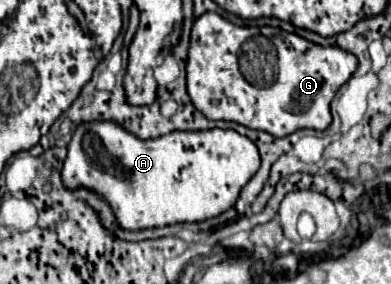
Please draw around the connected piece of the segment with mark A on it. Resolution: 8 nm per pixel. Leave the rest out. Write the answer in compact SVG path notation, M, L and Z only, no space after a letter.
M113 120L81 122L67 146L69 154L63 166L63 184L67 188L91 188L99 192L115 210L117 222L125 230L143 230L177 222L201 222L229 210L241 188L259 170L259 150L235 130L205 130L205 132L169 132L157 140L141 140Z

